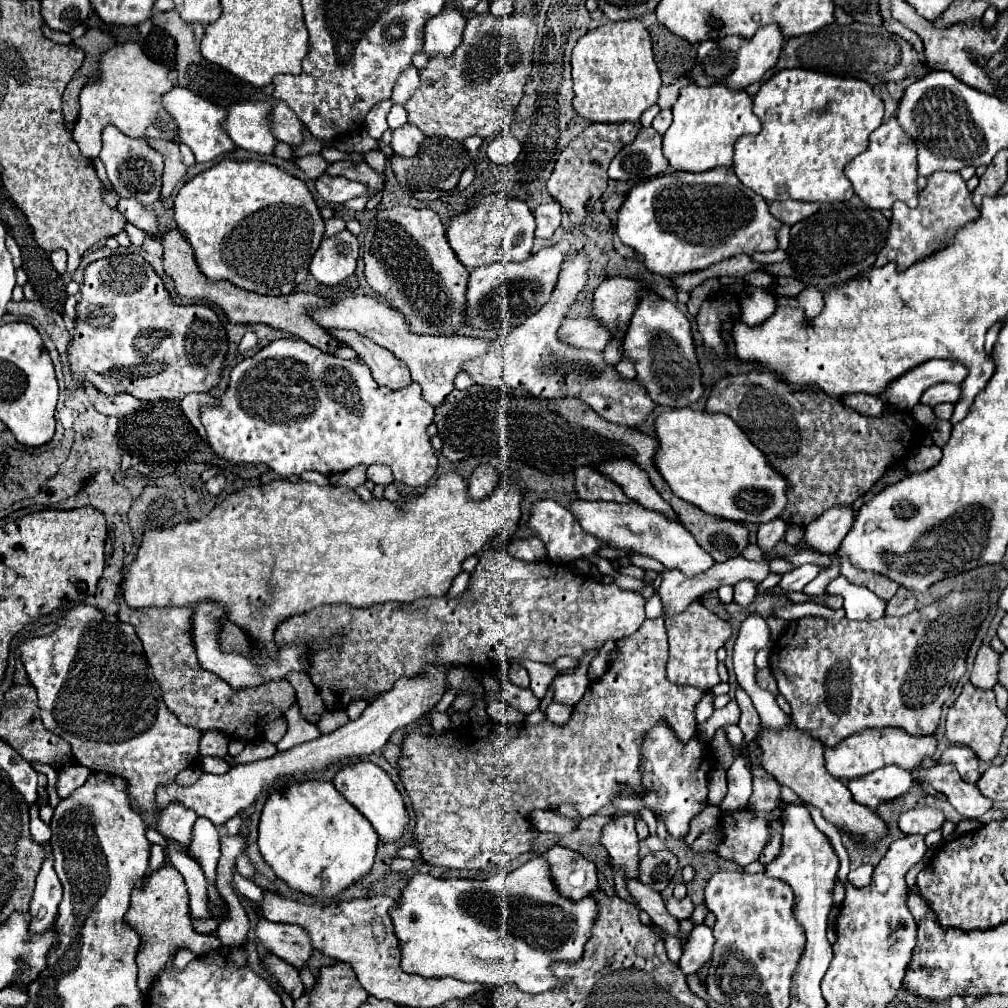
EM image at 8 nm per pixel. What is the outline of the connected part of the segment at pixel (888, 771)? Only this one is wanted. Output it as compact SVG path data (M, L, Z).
M897 766L881 768L879 772L871 772L869 776L849 782L853 798L869 808L877 808L883 800L893 800L907 794L911 786L913 786L911 772L905 772L903 768Z

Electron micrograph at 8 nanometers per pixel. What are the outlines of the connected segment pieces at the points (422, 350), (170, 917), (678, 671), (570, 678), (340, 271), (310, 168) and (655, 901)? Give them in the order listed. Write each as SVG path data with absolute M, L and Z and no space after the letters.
M355 296L355 298L343 298L343 300L333 300L333 308L325 310L315 310L311 316L323 326L323 328L339 328L339 330L355 330L363 336L369 336L375 344L381 348L391 350L399 360L403 360L413 376L413 382L417 382L423 390L423 398L431 406L439 406L443 398L455 388L453 380L461 372L461 364L465 360L475 360L493 344L493 340L483 340L483 338L465 338L465 336L455 336L455 338L443 338L443 336L415 336L409 332L403 316L395 312L387 302L375 300L371 296Z
M163 864L161 868L147 874L139 888L131 894L131 908L125 914L125 922L139 934L139 950L137 950L137 962L139 962L139 990L143 996L147 996L157 982L157 976L169 966L173 954L177 954L181 948L189 948L197 956L205 956L213 950L217 950L219 938L211 934L199 934L193 928L191 912L189 912L189 892L185 886L183 876L173 864Z
M701 602L689 604L689 608L677 616L665 617L667 636L669 636L669 662L667 662L667 680L681 686L693 686L709 690L719 684L717 658L715 652L731 636L731 628L723 618L709 612Z
M595 652L589 654L585 658L585 662L573 674L559 674L551 682L549 690L553 692L553 702L561 702L561 704L573 706L573 704L577 704L583 698L585 690L589 688L589 682L585 678L585 672L587 672L587 666L589 666L589 662L591 662L593 656L595 656Z
M343 230L331 238L325 238L315 252L309 272L313 278L325 286L337 286L345 282L357 266L359 242L357 238Z
M307 154L307 156L297 158L297 160L291 160L291 162L293 162L295 166L299 166L311 180L315 180L315 176L323 174L325 168L329 166L329 162L327 162L323 156L319 156L319 154Z
M625 878L625 886L627 886L631 898L635 900L637 908L645 910L657 926L661 926L669 934L677 934L679 932L679 920L675 920L673 916L667 914L665 902L663 902L659 892L653 892L649 886L641 884L635 878Z

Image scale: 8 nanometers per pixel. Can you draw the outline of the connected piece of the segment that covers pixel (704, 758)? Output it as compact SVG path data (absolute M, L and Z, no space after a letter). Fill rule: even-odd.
M659 720L659 724L641 738L641 780L645 788L645 796L641 798L655 818L663 820L665 830L673 840L685 840L691 820L707 808L707 784L715 760L709 744L699 736L683 742L667 726L665 720Z

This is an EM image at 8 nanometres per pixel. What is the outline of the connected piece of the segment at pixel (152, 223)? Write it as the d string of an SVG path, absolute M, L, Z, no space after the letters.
M119 200L119 204L117 204L117 210L131 222L131 224L135 224L137 228L141 228L143 232L147 232L147 234L159 234L157 232L157 216L155 216L155 212L153 210L147 210L145 206L141 206L137 200Z

